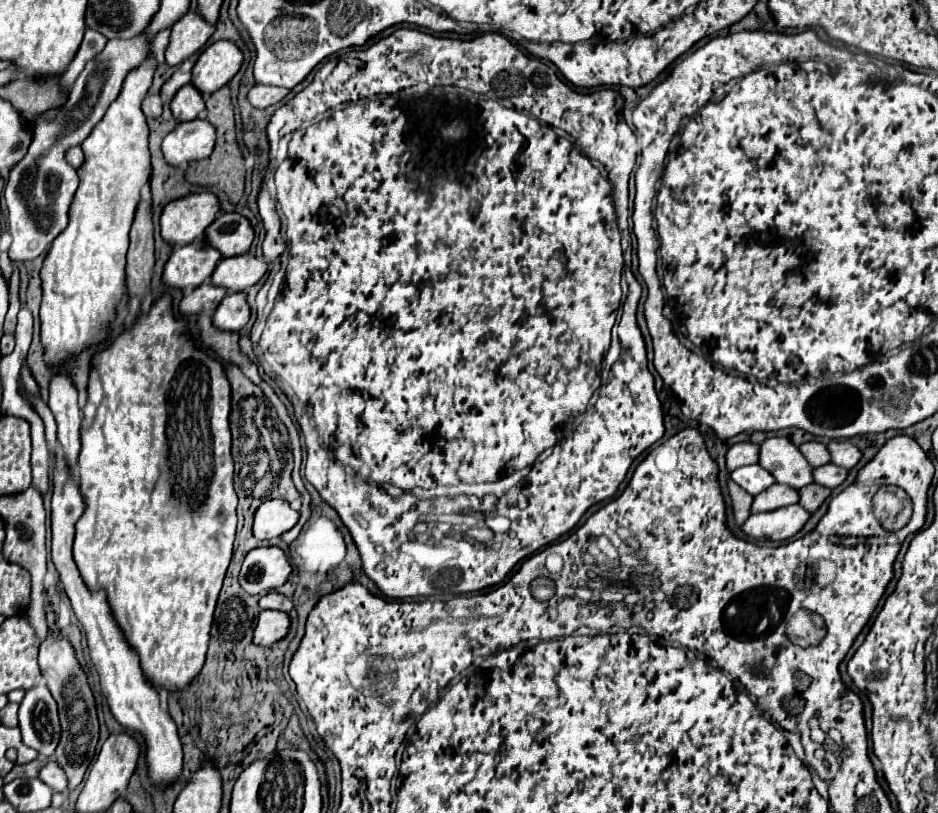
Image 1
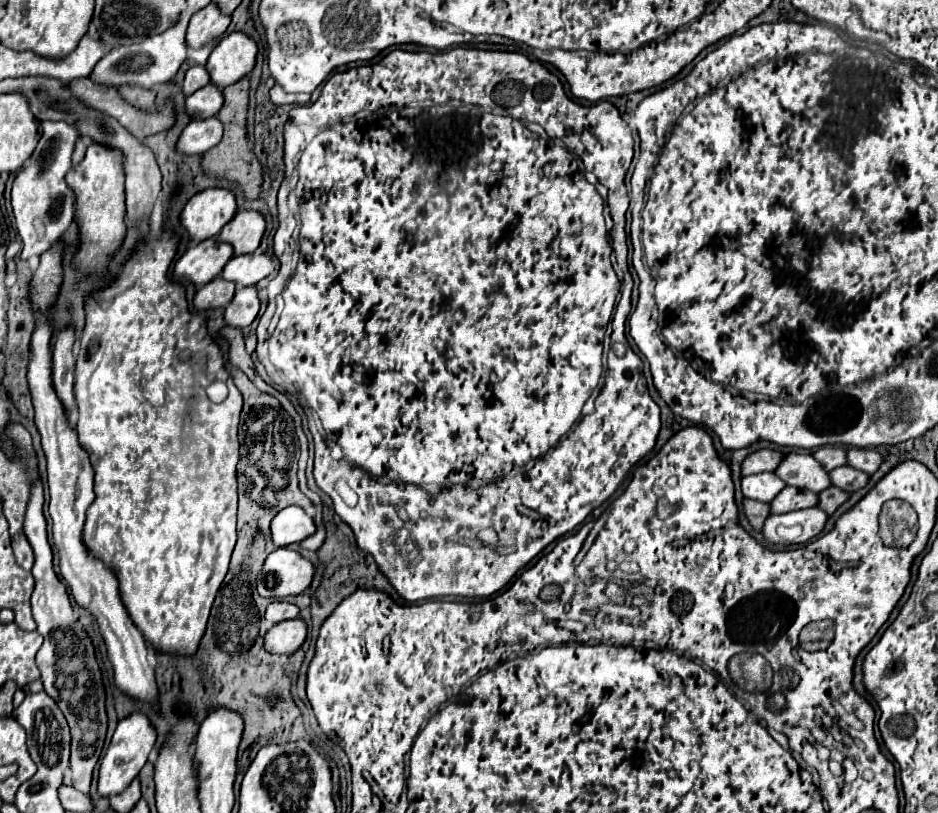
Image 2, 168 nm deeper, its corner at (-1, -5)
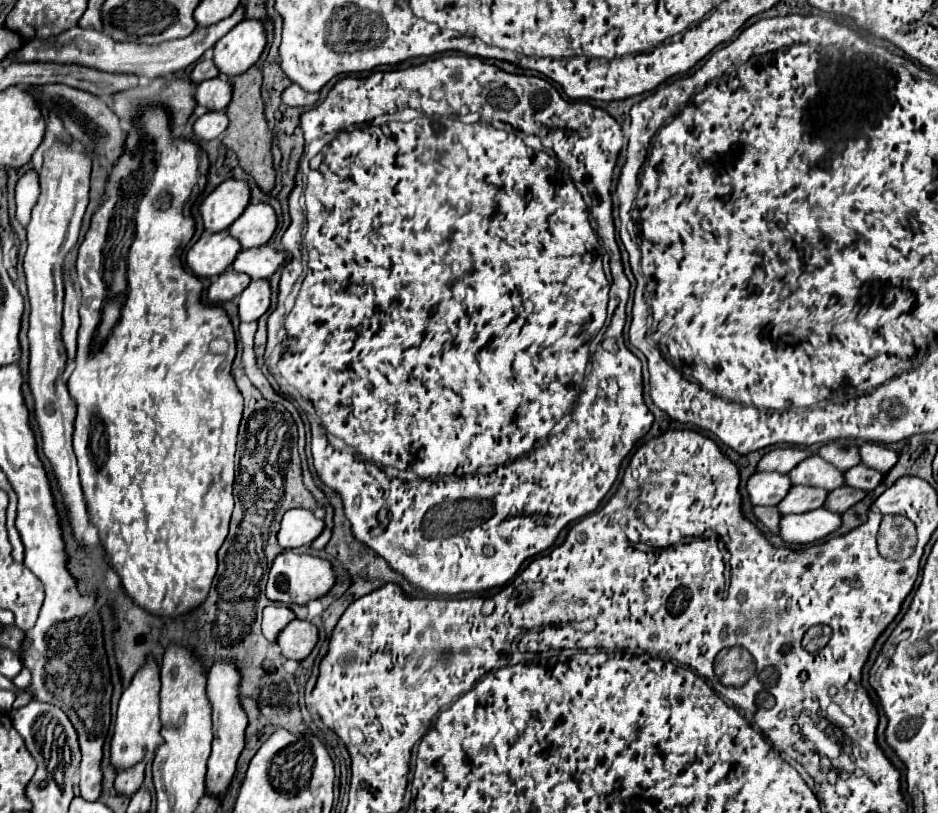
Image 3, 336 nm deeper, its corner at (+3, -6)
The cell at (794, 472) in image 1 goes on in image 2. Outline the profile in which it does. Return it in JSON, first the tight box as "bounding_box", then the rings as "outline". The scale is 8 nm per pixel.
{"bounding_box":[775,453,831,493],"outline":[[[789,453],[775,471],[787,485],[821,493],[831,485],[827,469],[809,453]]]}

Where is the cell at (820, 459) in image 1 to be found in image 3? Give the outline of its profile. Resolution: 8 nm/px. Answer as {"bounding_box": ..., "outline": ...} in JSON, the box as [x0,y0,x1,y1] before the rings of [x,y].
{"bounding_box":[817,442,859,472],"outline":[[[831,442],[831,444],[821,446],[817,454],[821,458],[825,458],[829,464],[833,464],[841,472],[845,472],[851,466],[857,466],[859,464],[859,452],[857,452],[857,446],[855,444],[847,444],[845,446],[845,444]]]}

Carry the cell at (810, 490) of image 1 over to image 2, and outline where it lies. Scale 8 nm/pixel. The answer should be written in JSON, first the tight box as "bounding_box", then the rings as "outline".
{"bounding_box":[819,487,849,515],"outline":[[[829,487],[825,491],[819,493],[819,507],[827,513],[827,515],[833,515],[845,501],[849,499],[849,493],[839,489],[839,487]]]}

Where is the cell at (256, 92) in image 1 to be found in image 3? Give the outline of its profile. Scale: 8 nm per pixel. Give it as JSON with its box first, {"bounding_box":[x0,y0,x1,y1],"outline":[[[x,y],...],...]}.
{"bounding_box":[281,84,319,106],"outline":[[[291,84],[289,88],[283,90],[281,100],[283,100],[287,106],[311,106],[311,104],[315,104],[315,102],[319,100],[319,94],[305,92],[305,90],[301,90],[299,86]]]}

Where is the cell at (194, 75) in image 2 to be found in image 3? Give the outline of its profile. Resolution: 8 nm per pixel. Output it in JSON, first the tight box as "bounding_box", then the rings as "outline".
{"bounding_box":[189,58,219,84],"outline":[[[205,58],[205,60],[199,60],[199,62],[195,64],[195,68],[191,70],[189,78],[191,78],[191,82],[199,84],[199,82],[203,82],[203,80],[209,80],[209,78],[215,78],[217,74],[219,74],[219,72],[217,72],[217,68],[215,68],[213,60]]]}

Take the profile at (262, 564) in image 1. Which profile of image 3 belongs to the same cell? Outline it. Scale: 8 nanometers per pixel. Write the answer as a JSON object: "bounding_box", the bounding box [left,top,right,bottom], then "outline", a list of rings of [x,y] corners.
{"bounding_box":[267,552,335,604],"outline":[[[283,552],[273,560],[269,580],[267,580],[267,598],[285,604],[307,604],[313,598],[321,598],[331,590],[335,584],[335,574],[327,560],[309,556],[309,554],[295,554]]]}

